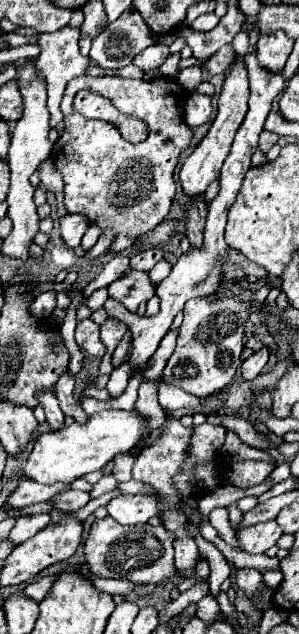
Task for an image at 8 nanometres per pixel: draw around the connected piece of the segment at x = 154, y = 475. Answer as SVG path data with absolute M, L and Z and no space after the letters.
M171 420L167 424L163 424L161 436L147 446L137 458L135 458L135 466L133 466L133 478L139 482L147 482L151 484L155 490L159 490L159 494L163 494L163 498L167 498L167 502L181 502L179 492L173 488L173 476L179 472L183 458L185 458L185 450L189 446L189 436L191 436L193 428L185 428L181 426L179 420Z

